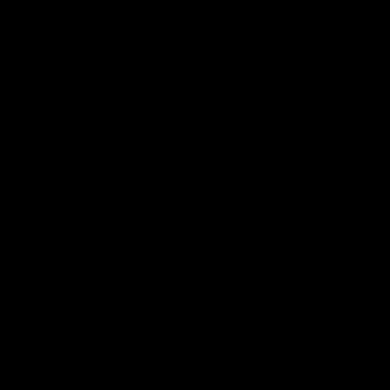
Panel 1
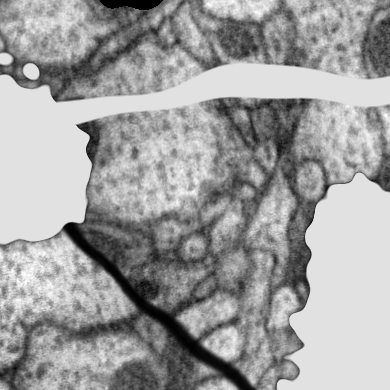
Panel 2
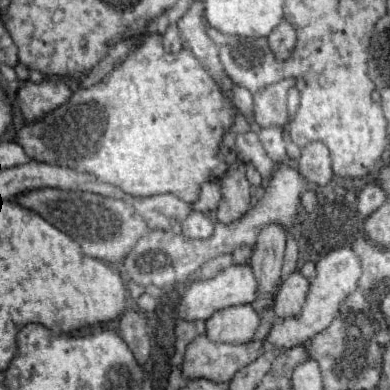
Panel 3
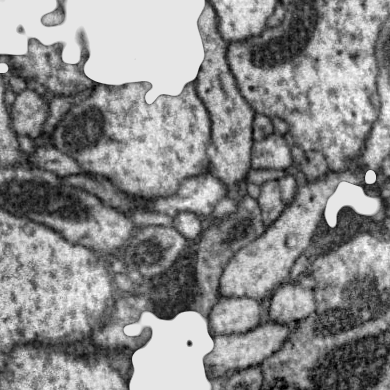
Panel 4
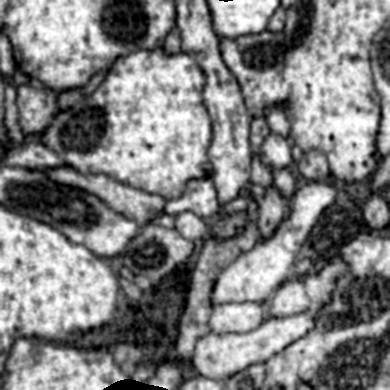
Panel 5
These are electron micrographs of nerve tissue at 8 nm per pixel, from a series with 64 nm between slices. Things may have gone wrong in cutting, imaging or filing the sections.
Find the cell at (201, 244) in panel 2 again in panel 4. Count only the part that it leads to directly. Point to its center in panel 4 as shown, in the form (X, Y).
(190, 226)

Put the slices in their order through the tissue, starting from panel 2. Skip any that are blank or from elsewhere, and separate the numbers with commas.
2, 3, 5, 4

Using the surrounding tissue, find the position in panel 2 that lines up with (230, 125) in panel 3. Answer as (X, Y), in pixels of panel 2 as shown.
(228, 141)

